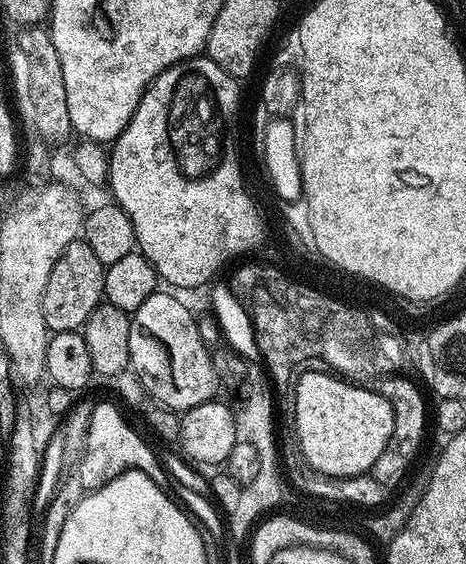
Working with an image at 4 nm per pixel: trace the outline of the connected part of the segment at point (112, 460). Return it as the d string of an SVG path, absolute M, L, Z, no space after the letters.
M94 402L91 413L89 432L86 433L85 454L79 464L81 466L81 483L85 483L85 491L98 491L104 483L110 483L115 477L119 477L124 471L141 471L159 489L166 493L174 490L175 484L170 472L161 468L157 455L133 432L133 427L121 416L121 411L113 403Z

